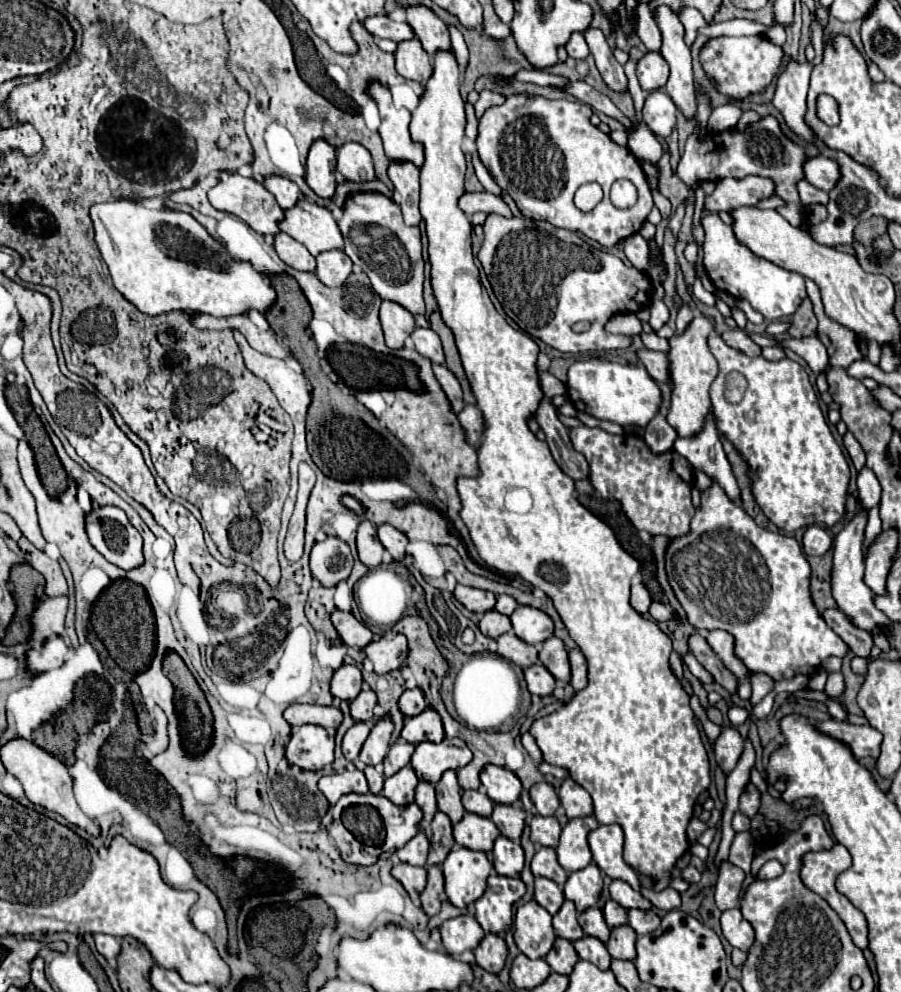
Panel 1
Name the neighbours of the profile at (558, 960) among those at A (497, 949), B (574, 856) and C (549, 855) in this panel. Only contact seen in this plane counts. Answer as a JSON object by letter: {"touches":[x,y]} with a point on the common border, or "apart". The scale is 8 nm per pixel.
{"A":"apart","B":"apart","C":"apart"}

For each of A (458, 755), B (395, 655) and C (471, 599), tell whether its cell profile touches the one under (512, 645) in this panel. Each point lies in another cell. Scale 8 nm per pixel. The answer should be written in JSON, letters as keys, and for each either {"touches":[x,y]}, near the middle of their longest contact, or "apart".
{"A":"apart","B":"apart","C":"apart"}

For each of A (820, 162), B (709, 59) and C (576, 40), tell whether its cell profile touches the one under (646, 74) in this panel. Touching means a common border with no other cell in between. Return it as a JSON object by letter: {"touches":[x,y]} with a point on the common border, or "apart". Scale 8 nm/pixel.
{"A":"apart","B":"apart","C":"apart"}

